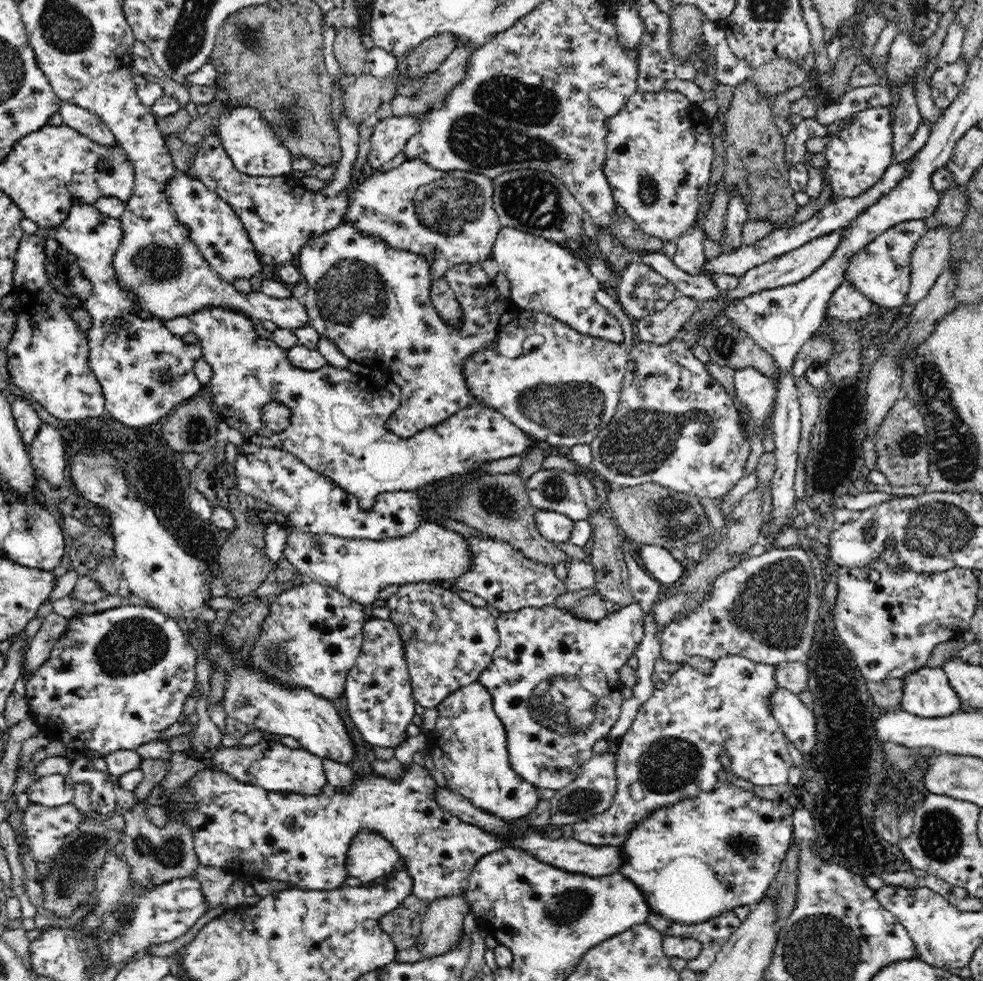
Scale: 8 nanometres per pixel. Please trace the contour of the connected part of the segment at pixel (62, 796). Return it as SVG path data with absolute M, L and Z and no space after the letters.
M52 774L38 779L28 789L29 802L40 807L61 807L73 802L75 781L69 775Z

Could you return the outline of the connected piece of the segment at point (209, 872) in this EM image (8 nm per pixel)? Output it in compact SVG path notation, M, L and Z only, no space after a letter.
M199 864L193 876L200 883L202 894L209 909L226 904L226 894L235 877L220 867Z

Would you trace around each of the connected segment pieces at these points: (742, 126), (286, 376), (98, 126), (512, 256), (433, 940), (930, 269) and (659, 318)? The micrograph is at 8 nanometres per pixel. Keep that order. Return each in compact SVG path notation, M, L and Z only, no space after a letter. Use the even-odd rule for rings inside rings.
M749 80L734 87L730 106L725 112L726 169L724 186L730 192L734 186L742 190L740 199L747 205L750 220L777 225L777 229L793 227L793 215L800 207L794 201L790 187L790 162L786 158L786 142L774 123L771 106L758 94L758 87Z
M214 305L213 307L207 307L199 309L198 312L187 313L186 316L178 316L178 318L172 318L165 322L166 327L170 331L177 333L178 336L188 334L196 334L197 340L200 340L203 359L212 367L213 375L209 382L205 385L206 390L209 391L210 396L213 398L213 402L218 406L220 416L226 422L230 428L238 430L244 440L250 443L259 444L265 447L280 446L285 449L286 452L291 452L294 456L297 456L308 468L314 469L316 472L322 473L330 480L334 481L340 488L345 489L346 492L354 493L360 502L369 506L374 502L375 497L382 492L400 492L402 490L416 491L418 488L429 487L431 485L440 484L443 480L466 480L466 476L478 476L478 472L486 472L486 468L490 468L490 464L498 464L498 460L510 460L510 456L523 456L523 452L529 450L536 440L526 435L521 429L518 429L508 418L506 418L501 412L498 412L490 407L484 408L483 404L470 404L466 408L459 409L458 412L452 414L433 426L424 428L421 432L410 438L402 438L398 435L392 435L387 431L388 420L390 416L394 414L395 409L401 404L402 392L401 388L392 381L387 375L380 374L377 378L371 378L369 375L361 376L351 373L348 368L336 368L332 364L326 364L315 370L304 370L293 365L288 359L286 354L287 349L280 348L271 338L269 340L262 339L250 320L250 317L244 313L236 312L233 309L224 309L220 305ZM268 402L279 402L285 404L290 408L291 422L290 426L284 430L284 432L273 432L269 430L262 421L262 408L268 404Z
M62 102L60 116L63 124L73 128L105 148L118 148L114 133L93 112L75 104Z
M503 227L495 237L491 254L499 270L504 272L510 281L510 299L518 311L537 309L538 312L549 313L584 336L612 342L623 339L620 322L595 300L596 292L602 288L601 283L589 271L583 259L574 255L573 250L516 228Z
M450 895L430 901L416 948L425 958L450 954L460 946L464 918L470 912L463 895Z
M946 226L930 228L918 240L910 258L911 284L908 290L904 310L910 304L916 304L928 296L932 286L942 274L950 256L950 230Z
M679 295L664 310L633 321L637 341L666 344L682 329L686 320L698 310L698 301Z

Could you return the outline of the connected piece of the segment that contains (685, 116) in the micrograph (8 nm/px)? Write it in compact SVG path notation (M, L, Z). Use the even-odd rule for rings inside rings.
M636 91L612 119L603 172L617 207L651 238L673 241L690 229L710 186L714 160L711 120L682 93Z

